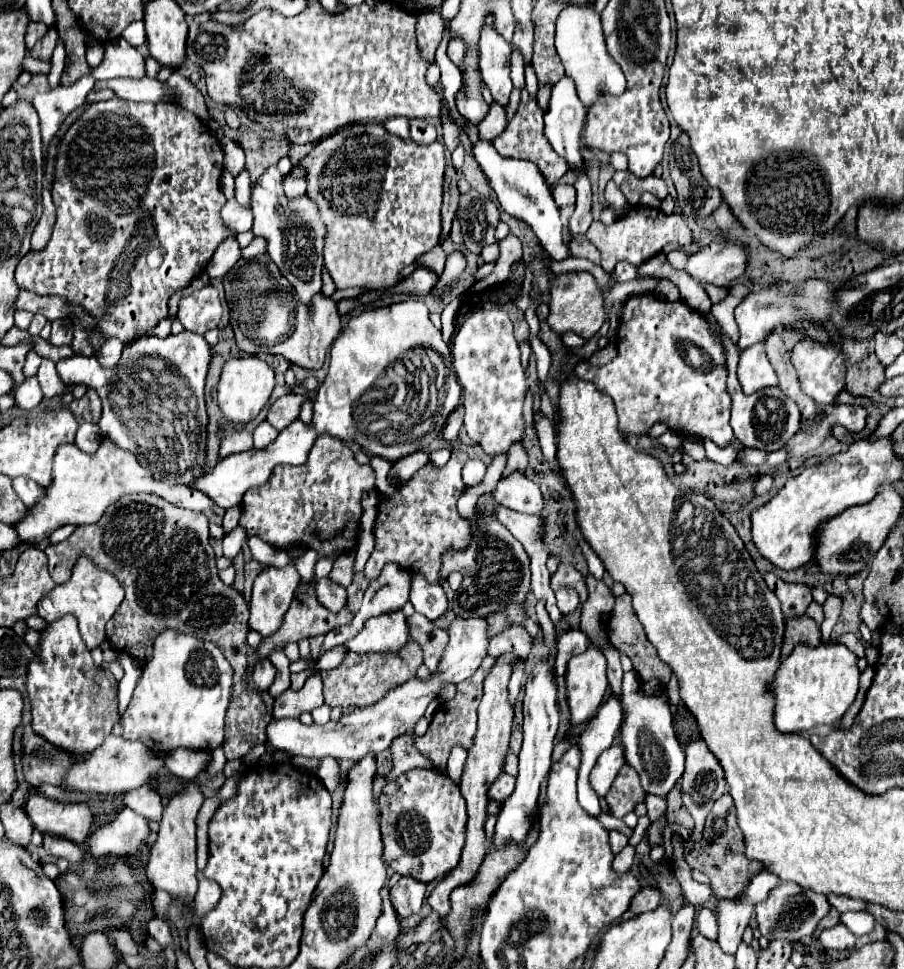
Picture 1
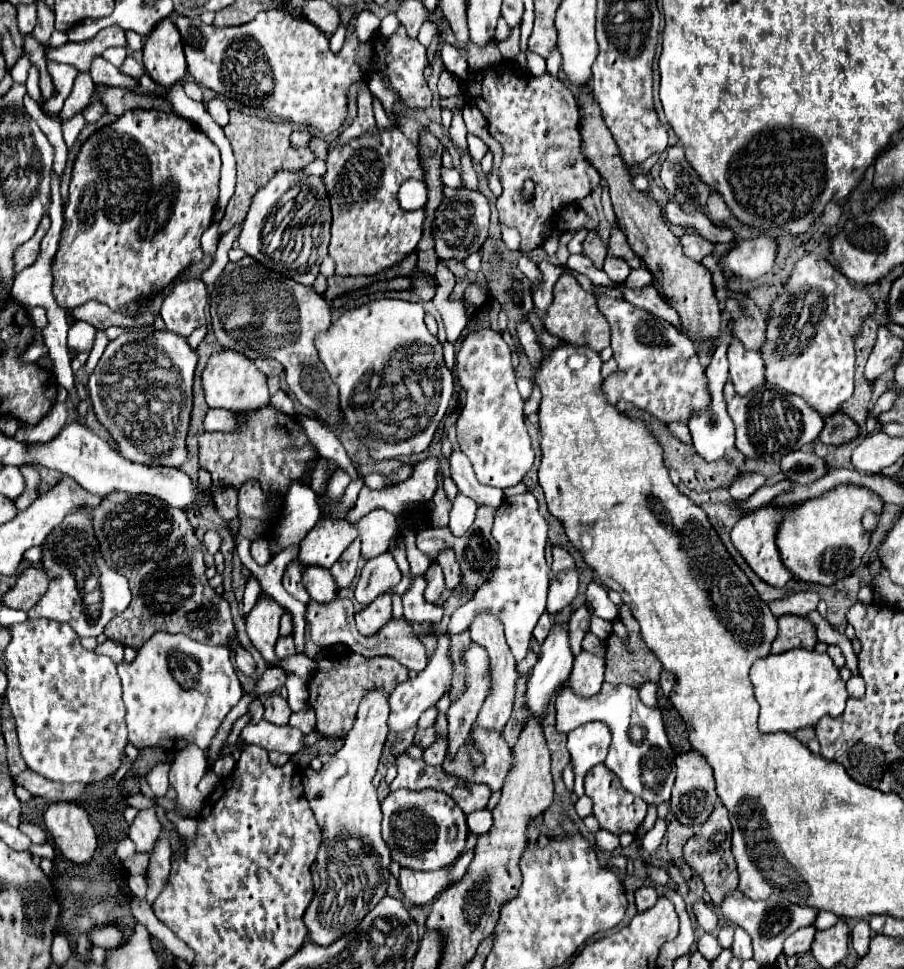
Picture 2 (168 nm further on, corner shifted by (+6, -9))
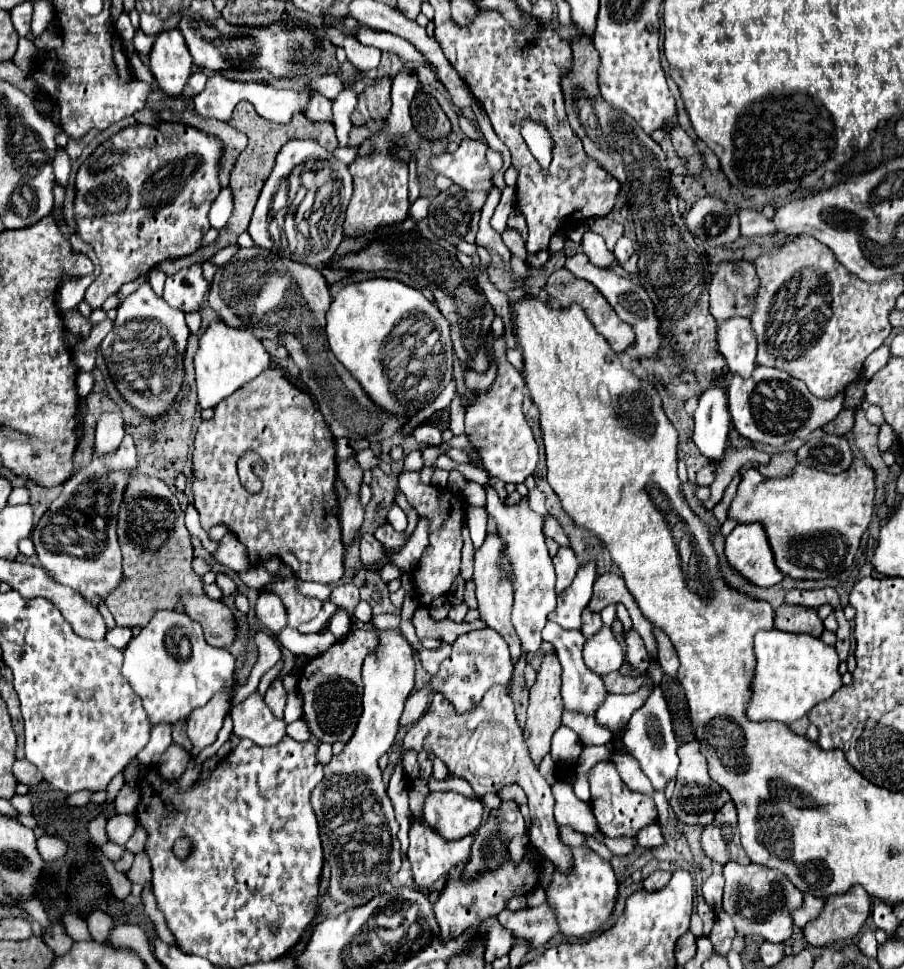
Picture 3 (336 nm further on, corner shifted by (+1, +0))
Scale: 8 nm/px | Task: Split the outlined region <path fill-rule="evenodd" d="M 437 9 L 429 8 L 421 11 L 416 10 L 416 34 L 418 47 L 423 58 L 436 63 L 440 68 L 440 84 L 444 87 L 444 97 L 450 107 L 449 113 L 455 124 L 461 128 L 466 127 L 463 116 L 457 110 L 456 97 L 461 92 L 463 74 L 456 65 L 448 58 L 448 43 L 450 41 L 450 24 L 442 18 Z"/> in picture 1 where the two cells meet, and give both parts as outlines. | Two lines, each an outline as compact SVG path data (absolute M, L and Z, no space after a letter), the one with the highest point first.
M429 8L421 11L416 10L416 34L418 47L423 58L433 62L436 48L438 48L446 27L446 22L437 9Z
M446 22L446 27L442 35L440 44L436 48L433 62L440 68L440 84L444 87L444 97L448 101L450 107L449 113L453 117L455 124L461 128L466 127L466 122L463 116L457 110L456 97L457 93L461 92L461 85L463 84L463 74L456 68L456 65L448 58L448 43L450 41L450 24Z

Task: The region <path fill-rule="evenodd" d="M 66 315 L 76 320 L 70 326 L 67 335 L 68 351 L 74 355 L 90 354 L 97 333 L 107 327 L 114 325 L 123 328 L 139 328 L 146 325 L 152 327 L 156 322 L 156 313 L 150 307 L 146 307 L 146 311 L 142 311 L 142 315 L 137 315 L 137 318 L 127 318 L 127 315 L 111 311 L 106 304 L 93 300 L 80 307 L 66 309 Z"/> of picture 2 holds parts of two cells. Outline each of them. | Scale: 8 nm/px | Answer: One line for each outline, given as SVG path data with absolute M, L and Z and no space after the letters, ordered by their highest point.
M93 300L87 301L80 307L66 309L66 315L76 321L90 323L90 325L100 331L104 331L107 327L114 325L123 328L139 328L146 325L152 327L154 322L156 322L156 313L150 307L146 307L146 311L142 311L142 315L137 315L137 318L127 318L127 315L111 311L106 304Z
M75 321L70 326L67 335L68 351L74 355L90 354L99 332L100 330L94 328L90 323Z

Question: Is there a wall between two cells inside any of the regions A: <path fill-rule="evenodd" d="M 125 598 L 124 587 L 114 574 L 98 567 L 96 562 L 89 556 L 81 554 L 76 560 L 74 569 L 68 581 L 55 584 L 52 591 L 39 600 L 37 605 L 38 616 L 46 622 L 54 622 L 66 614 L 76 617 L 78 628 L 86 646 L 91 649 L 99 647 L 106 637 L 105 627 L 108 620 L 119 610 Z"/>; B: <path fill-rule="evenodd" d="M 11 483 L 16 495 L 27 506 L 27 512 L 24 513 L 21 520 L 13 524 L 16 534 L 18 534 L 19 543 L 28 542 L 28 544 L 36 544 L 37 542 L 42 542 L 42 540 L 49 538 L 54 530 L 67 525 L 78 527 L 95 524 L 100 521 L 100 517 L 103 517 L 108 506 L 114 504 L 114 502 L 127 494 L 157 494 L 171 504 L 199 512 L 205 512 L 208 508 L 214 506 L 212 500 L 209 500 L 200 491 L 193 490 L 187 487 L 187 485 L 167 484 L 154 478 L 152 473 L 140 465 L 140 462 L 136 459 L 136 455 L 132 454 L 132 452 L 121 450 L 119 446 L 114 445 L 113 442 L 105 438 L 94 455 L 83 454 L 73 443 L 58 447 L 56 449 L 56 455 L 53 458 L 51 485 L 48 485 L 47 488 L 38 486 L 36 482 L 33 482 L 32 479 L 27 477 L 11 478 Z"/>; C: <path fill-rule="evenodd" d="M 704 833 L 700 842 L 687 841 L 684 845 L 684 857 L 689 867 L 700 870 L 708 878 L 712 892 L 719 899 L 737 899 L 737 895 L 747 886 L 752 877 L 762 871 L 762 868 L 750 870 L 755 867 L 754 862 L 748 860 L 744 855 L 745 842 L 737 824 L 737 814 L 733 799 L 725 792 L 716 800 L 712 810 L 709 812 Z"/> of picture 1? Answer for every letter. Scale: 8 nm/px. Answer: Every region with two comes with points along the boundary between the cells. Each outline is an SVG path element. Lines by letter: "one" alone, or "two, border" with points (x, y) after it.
A: one
B: two, border (45, 488), (42, 495), (32, 505), (27, 507)
C: one

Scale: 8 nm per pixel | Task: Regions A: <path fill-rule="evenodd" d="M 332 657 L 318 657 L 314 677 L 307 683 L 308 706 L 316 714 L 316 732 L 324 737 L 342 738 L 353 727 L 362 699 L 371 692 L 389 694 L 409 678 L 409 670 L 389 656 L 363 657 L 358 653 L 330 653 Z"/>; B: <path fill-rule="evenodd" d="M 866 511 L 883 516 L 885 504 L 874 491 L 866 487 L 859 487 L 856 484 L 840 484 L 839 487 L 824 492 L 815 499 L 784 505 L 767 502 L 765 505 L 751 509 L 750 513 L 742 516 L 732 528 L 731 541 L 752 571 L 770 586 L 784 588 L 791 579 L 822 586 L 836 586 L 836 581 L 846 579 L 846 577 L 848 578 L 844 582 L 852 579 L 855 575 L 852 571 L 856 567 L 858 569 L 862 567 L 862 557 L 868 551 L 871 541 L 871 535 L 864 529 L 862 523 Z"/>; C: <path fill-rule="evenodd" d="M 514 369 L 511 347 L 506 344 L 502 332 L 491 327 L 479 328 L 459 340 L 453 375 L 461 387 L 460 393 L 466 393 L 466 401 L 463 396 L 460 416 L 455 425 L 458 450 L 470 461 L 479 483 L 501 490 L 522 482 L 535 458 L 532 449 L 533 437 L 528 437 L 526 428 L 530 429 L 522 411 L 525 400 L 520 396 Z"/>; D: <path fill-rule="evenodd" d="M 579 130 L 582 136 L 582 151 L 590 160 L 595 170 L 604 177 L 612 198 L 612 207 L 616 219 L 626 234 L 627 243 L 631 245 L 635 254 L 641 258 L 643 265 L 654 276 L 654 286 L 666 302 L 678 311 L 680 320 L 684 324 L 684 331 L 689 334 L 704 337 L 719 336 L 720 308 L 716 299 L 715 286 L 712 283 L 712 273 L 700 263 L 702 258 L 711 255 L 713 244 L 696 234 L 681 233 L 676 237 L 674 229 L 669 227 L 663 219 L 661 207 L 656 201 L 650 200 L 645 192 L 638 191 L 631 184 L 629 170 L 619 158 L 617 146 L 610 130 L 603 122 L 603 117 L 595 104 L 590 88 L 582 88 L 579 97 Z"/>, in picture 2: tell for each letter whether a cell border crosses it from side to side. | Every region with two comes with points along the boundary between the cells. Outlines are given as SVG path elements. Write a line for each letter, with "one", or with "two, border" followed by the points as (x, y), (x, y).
A: one
B: two, border (801, 502), (781, 522), (776, 534), (776, 544), (780, 558), (793, 578)
C: one
D: two, border (680, 239), (679, 243), (682, 252), (692, 260), (699, 262)

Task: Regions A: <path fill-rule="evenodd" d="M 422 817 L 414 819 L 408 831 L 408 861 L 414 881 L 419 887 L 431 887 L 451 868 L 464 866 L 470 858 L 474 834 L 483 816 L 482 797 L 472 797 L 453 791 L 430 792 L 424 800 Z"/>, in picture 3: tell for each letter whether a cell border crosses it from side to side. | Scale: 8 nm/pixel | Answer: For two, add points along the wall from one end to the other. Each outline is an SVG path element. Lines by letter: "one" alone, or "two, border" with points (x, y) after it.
A: two, border (420, 818), (437, 829), (446, 838), (454, 839), (463, 835), (473, 835)

